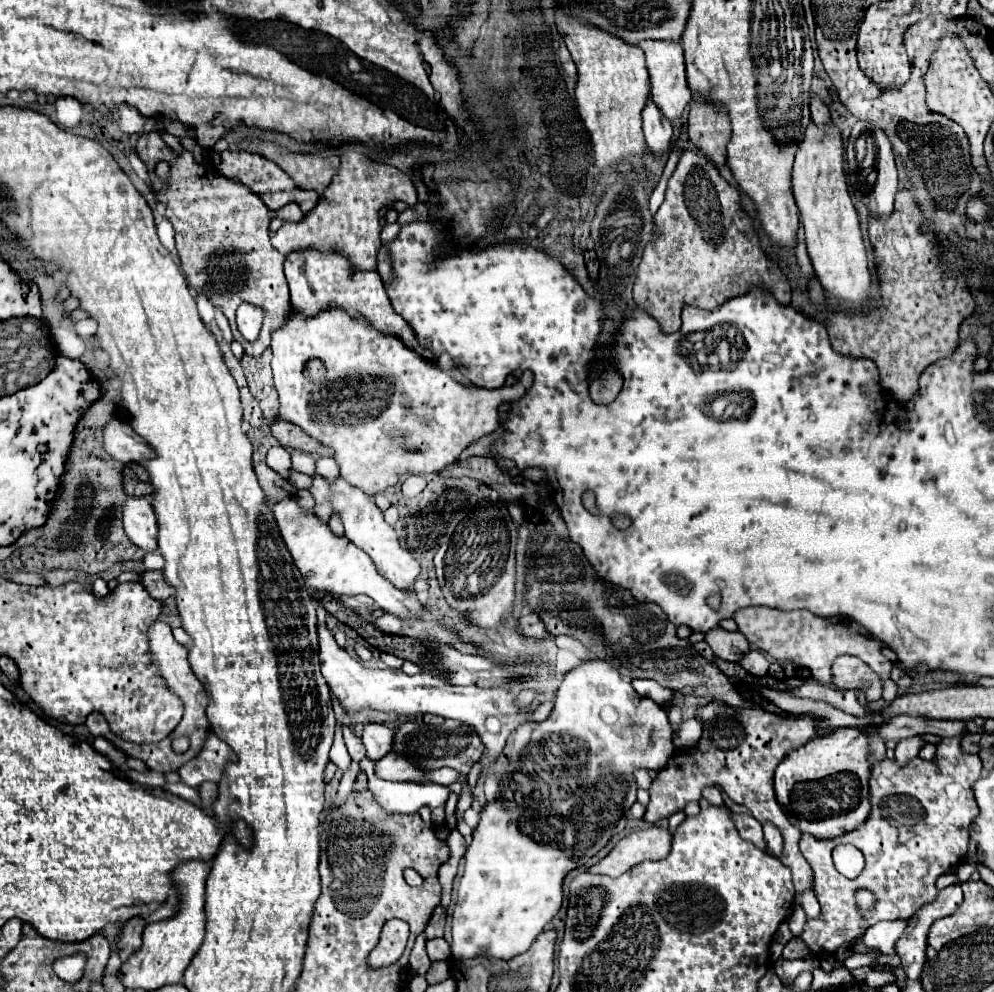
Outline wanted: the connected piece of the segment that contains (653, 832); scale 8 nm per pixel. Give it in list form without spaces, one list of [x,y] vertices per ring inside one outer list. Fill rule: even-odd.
[[[649,826],[623,836],[615,848],[595,866],[589,868],[593,874],[621,876],[631,866],[643,860],[661,860],[671,850],[671,834],[667,828]]]

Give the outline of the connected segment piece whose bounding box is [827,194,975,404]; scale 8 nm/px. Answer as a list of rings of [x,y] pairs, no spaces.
[[[909,194],[895,196],[895,210],[887,220],[869,218],[883,308],[867,320],[843,312],[827,314],[831,346],[839,354],[873,360],[879,368],[881,388],[901,404],[917,396],[919,376],[927,366],[955,352],[959,326],[975,308],[965,280],[933,266],[933,242],[921,234],[921,224],[923,216]]]

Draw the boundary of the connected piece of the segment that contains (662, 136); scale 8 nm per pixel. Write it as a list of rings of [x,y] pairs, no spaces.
[[[651,100],[647,102],[643,110],[643,134],[651,154],[657,160],[665,160],[671,150],[669,146],[671,146],[673,126],[667,118],[663,118],[663,114],[657,110],[657,106]]]

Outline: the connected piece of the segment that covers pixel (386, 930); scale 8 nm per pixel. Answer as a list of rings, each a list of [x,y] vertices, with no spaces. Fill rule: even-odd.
[[[403,920],[387,922],[383,926],[379,946],[369,954],[369,960],[367,960],[369,968],[383,968],[383,966],[395,964],[407,946],[407,938],[409,938],[407,922]]]

